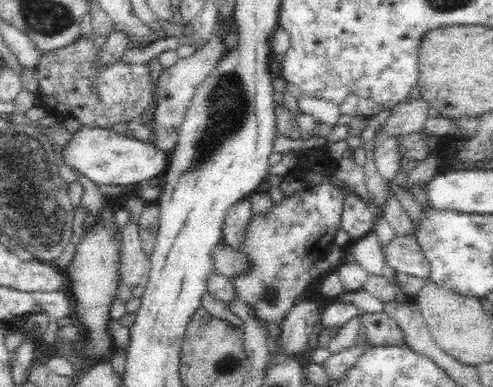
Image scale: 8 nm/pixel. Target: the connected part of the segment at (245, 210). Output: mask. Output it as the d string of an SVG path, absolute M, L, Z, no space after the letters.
M248 198L236 201L224 215L223 244L239 250L243 232L251 221L253 212Z

